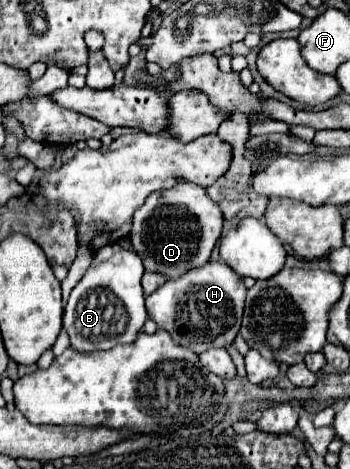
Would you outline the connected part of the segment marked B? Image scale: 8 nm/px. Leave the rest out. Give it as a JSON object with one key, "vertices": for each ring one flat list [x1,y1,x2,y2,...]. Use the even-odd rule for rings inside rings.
{"vertices":[[108,244,94,254,92,266,74,286,64,306,64,328,70,336,70,348,80,354,90,354,136,340,138,332,148,320,140,286,142,274,144,266,138,254,122,248,120,244]]}

